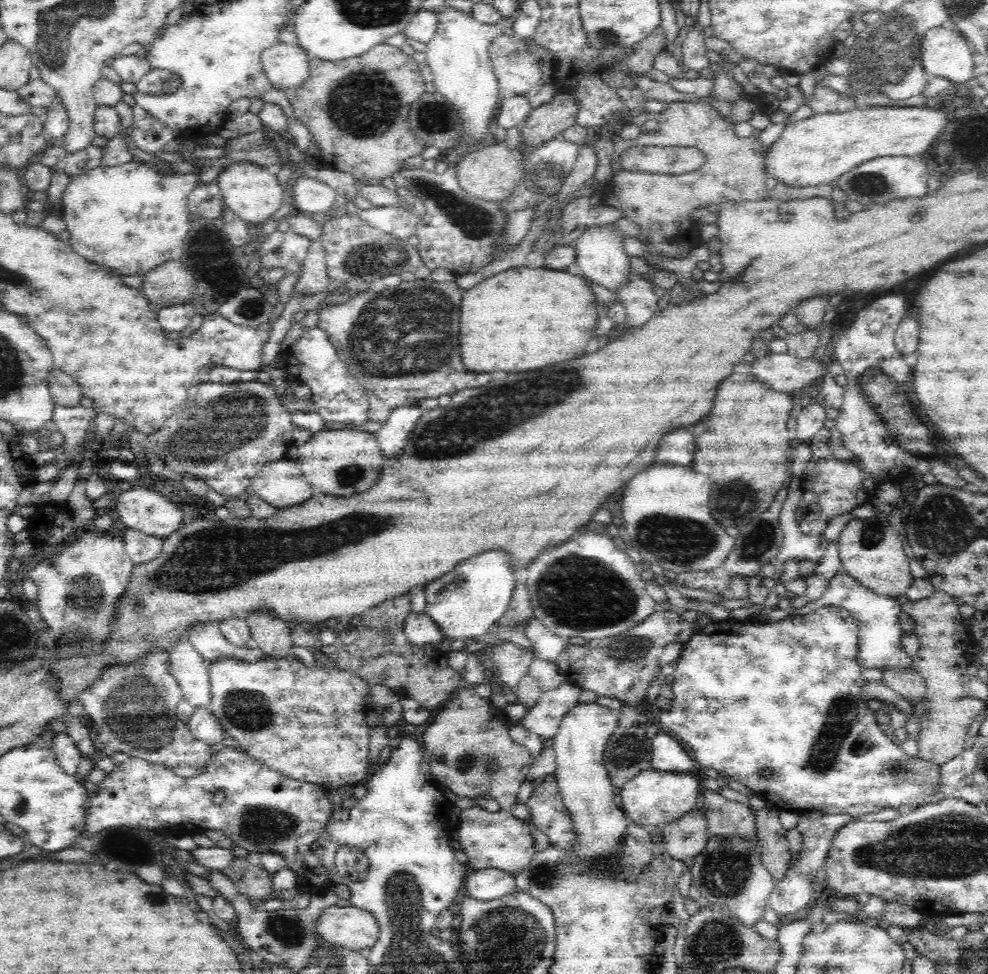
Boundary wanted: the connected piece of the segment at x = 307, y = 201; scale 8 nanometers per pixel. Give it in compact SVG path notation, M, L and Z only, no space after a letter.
M304 175L295 184L294 204L300 212L329 214L336 209L337 194L329 185Z

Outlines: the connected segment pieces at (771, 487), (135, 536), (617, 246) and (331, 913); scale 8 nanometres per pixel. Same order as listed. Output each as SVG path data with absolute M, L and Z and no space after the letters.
M732 372L718 384L718 394L714 398L712 410L704 416L704 420L698 420L698 424L690 426L690 432L696 436L696 458L694 458L694 472L706 474L712 480L712 514L714 519L726 528L730 526L743 527L754 516L764 512L772 500L776 490L782 486L784 474L788 470L786 458L790 448L790 434L788 434L788 418L792 412L796 395L774 392L766 384L756 380L752 374L738 374Z
M128 529L122 537L128 557L135 565L148 564L162 554L164 538L148 536L136 530Z
M590 226L584 236L576 240L576 262L582 272L582 277L590 284L596 284L605 288L608 292L622 291L631 282L631 267L628 263L628 255L622 246L620 231L610 227Z
M332 905L324 908L315 918L315 933L321 941L341 946L343 950L367 950L377 941L378 927L373 914L355 906Z

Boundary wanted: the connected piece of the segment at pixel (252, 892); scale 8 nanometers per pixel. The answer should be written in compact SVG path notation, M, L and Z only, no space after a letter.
M236 858L228 868L222 870L222 874L224 873L232 879L236 889L251 902L256 900L265 903L272 899L274 889L271 874L261 865L252 865L246 859Z

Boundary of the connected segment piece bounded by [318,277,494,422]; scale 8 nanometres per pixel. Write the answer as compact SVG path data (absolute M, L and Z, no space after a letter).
M427 277L412 282L402 281L397 288L387 287L380 293L364 292L344 305L325 308L320 312L319 327L327 333L338 356L366 391L369 399L368 420L386 422L386 416L403 405L420 404L425 398L456 396L466 388L478 388L478 384L490 384L490 380L494 380L492 374L466 372L464 368L460 352L460 302L464 292L464 288L455 281L435 284Z

